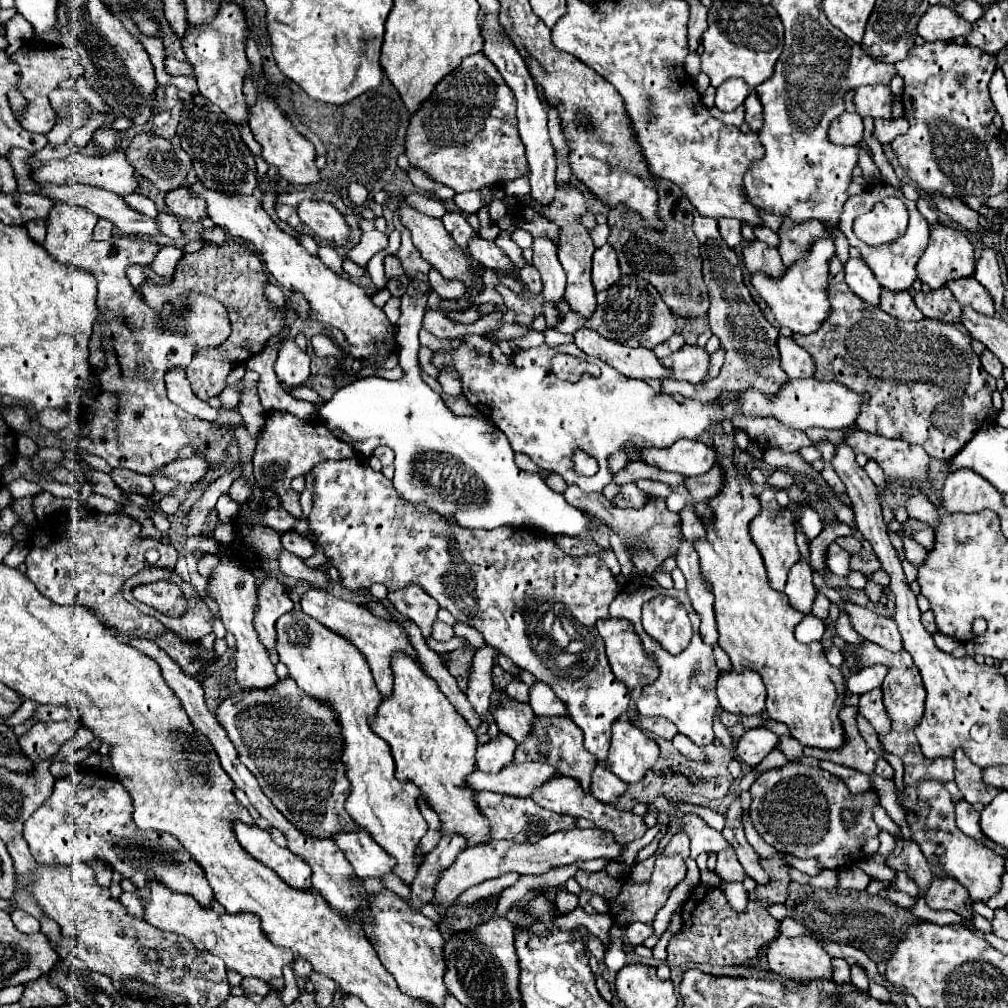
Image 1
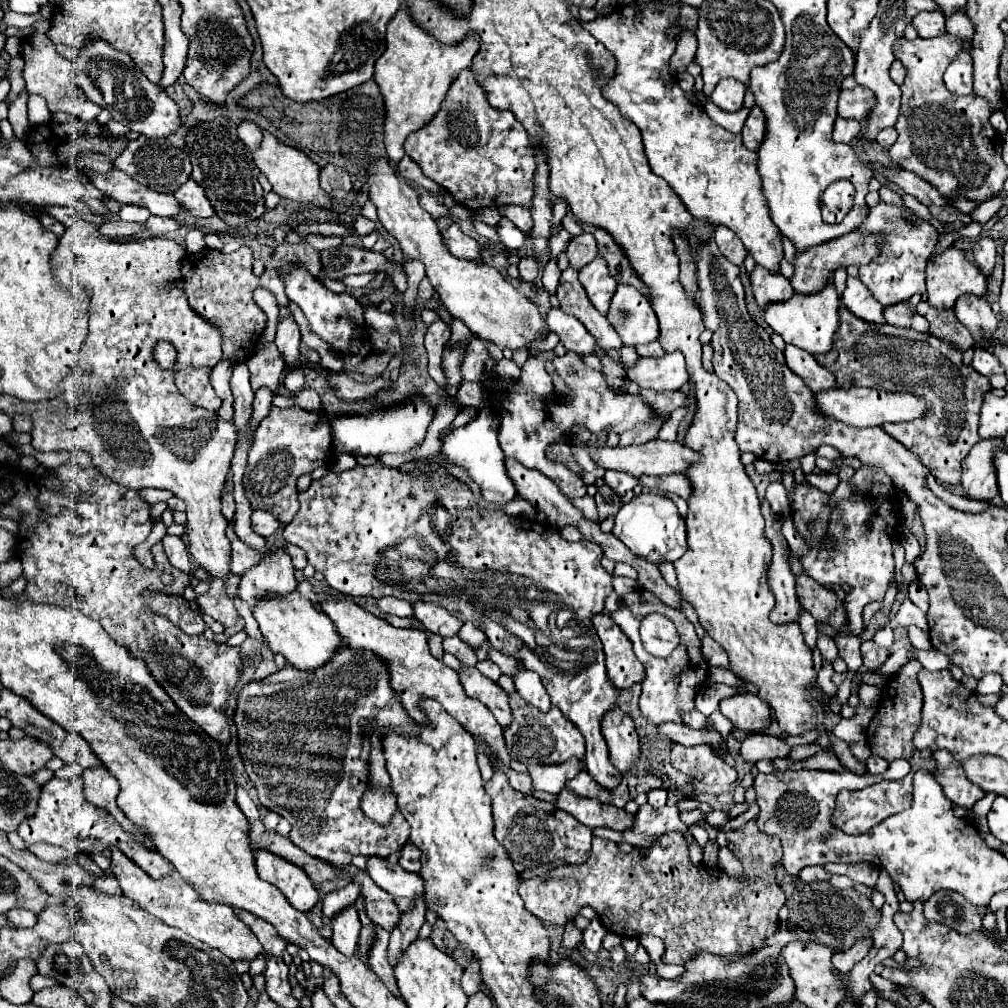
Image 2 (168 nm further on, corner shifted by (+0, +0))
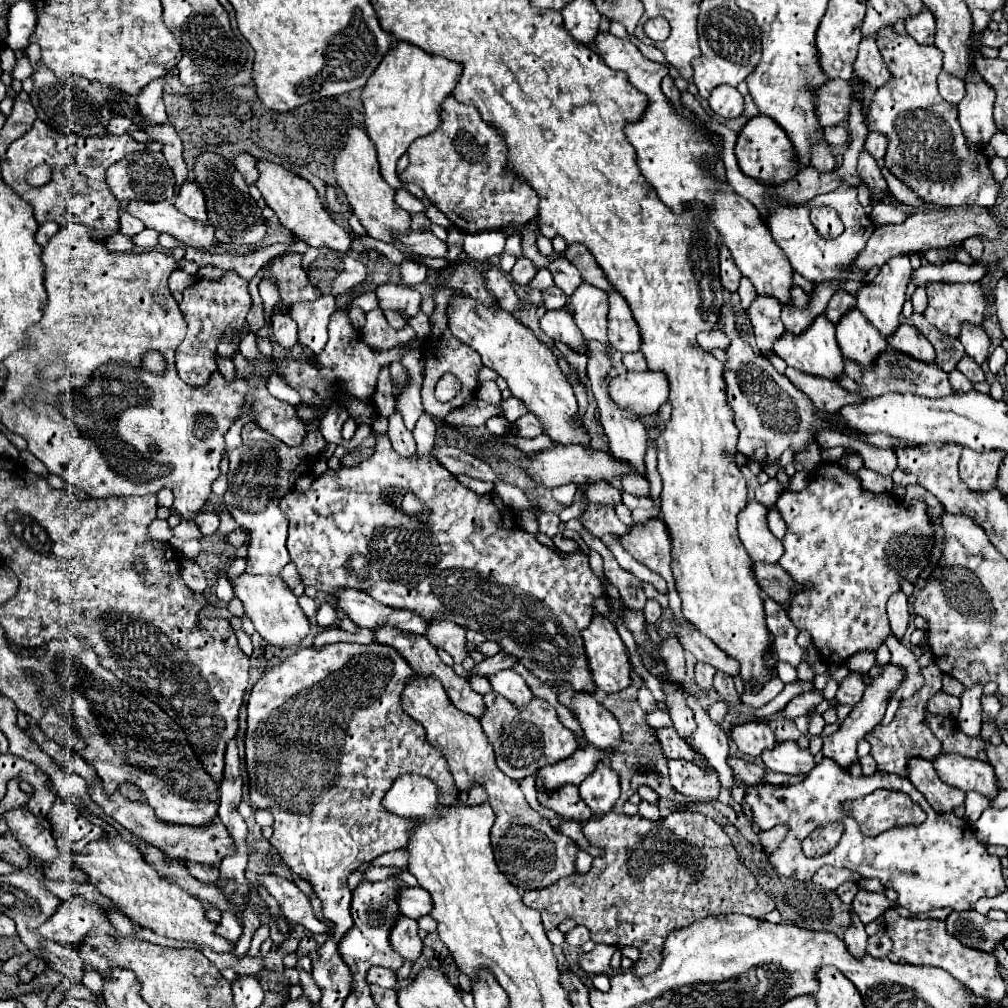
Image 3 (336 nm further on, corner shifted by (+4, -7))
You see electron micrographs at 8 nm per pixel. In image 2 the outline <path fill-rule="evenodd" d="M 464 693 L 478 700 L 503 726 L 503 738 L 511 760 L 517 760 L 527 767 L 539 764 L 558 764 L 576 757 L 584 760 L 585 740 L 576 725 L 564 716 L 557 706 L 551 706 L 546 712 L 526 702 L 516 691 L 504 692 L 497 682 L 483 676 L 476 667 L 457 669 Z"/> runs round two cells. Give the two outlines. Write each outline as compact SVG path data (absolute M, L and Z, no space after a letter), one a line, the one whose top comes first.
M460 667L457 672L464 693L486 706L500 726L508 726L513 719L508 693L504 692L497 682L483 676L476 667Z
M516 691L508 693L509 706L513 719L508 726L503 727L503 738L511 760L517 760L527 767L539 764L558 764L576 757L584 760L585 758L585 740L576 725L564 716L563 712L557 706L551 706L546 712L540 711L536 706L526 702Z

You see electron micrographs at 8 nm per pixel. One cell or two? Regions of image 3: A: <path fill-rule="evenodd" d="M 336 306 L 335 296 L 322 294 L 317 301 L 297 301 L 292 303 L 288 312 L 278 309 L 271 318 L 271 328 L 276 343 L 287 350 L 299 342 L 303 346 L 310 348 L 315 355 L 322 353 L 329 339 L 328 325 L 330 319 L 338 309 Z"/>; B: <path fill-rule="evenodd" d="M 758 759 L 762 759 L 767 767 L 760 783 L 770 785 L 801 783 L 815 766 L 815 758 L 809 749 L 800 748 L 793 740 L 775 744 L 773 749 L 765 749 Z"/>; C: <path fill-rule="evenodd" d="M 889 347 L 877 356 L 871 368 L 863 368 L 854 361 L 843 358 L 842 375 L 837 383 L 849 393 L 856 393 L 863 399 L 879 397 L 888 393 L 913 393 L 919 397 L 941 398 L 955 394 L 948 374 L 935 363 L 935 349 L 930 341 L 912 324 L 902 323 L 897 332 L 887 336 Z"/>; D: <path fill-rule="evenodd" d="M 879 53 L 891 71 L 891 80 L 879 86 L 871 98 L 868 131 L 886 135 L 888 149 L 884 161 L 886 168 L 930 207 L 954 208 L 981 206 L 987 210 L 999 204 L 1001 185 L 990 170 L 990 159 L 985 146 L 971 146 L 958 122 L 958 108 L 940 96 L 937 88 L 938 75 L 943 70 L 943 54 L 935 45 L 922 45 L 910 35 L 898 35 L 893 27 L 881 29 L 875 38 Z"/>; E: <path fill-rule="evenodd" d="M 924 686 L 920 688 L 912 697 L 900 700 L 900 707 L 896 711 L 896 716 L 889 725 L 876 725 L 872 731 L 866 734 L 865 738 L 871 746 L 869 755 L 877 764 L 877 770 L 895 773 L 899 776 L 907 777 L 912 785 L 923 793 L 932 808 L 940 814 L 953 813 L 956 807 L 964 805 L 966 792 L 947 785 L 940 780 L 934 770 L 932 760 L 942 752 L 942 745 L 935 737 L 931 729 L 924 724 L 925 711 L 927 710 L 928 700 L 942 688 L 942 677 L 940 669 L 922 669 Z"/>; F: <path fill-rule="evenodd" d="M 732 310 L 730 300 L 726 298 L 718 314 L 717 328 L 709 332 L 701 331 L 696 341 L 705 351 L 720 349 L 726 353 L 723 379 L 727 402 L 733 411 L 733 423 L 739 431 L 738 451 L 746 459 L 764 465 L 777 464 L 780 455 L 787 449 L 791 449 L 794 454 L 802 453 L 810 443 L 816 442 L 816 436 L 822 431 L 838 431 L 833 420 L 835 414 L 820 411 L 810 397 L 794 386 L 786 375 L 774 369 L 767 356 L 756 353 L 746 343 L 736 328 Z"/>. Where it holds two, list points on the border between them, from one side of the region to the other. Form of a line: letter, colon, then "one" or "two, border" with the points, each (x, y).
A: two, border (287, 312), (287, 315), (297, 326), (299, 341)
B: two, border (767, 768), (792, 775), (798, 773), (805, 775)
C: two, border (889, 347), (905, 352), (915, 359), (934, 362)
D: one
E: two, border (931, 762), (927, 759), (913, 756), (906, 763), (907, 776)
F: two, border (716, 328), (721, 330), (729, 340), (725, 351)

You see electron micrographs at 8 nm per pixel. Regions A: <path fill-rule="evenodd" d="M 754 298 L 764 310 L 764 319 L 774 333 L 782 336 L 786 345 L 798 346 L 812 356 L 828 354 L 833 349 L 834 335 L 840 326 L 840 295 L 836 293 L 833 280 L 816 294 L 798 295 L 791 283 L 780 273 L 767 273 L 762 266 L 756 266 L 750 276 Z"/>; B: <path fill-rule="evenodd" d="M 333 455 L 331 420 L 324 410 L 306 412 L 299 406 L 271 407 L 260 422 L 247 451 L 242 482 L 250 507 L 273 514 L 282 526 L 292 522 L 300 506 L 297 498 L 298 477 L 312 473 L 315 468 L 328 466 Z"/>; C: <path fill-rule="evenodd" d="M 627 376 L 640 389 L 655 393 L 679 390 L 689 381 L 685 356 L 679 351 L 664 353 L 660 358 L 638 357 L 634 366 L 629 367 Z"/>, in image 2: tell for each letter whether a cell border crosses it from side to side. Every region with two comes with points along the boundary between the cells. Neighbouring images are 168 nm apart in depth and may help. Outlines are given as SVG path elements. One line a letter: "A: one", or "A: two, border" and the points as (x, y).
A: two, border (794, 292), (788, 300), (769, 304), (764, 309)
B: one
C: one

